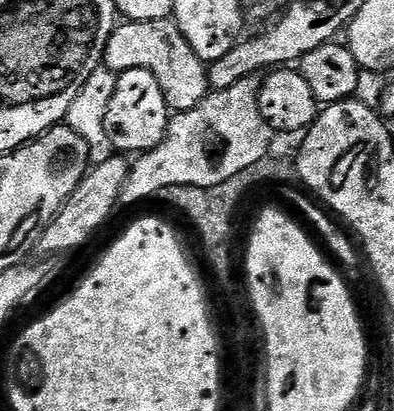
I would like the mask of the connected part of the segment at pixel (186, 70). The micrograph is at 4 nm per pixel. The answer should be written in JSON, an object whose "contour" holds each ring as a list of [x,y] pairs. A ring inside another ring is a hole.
{"contour":[[[172,18],[159,21],[121,21],[113,28],[107,41],[104,66],[118,73],[131,69],[147,69],[159,81],[165,100],[174,112],[190,111],[208,97],[209,73],[207,64],[187,45],[187,37]]]}

